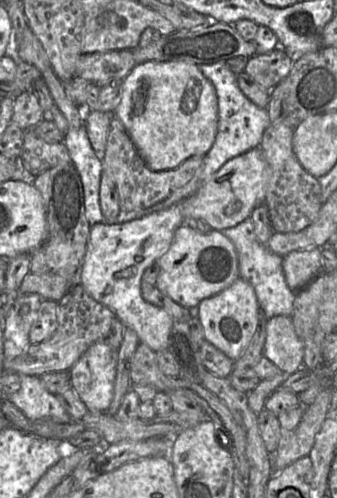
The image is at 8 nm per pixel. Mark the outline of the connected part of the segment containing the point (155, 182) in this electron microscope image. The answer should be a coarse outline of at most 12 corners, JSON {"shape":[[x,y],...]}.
{"shape":[[111,118],[103,164],[120,211],[146,209],[193,178],[204,155],[152,171]]}

